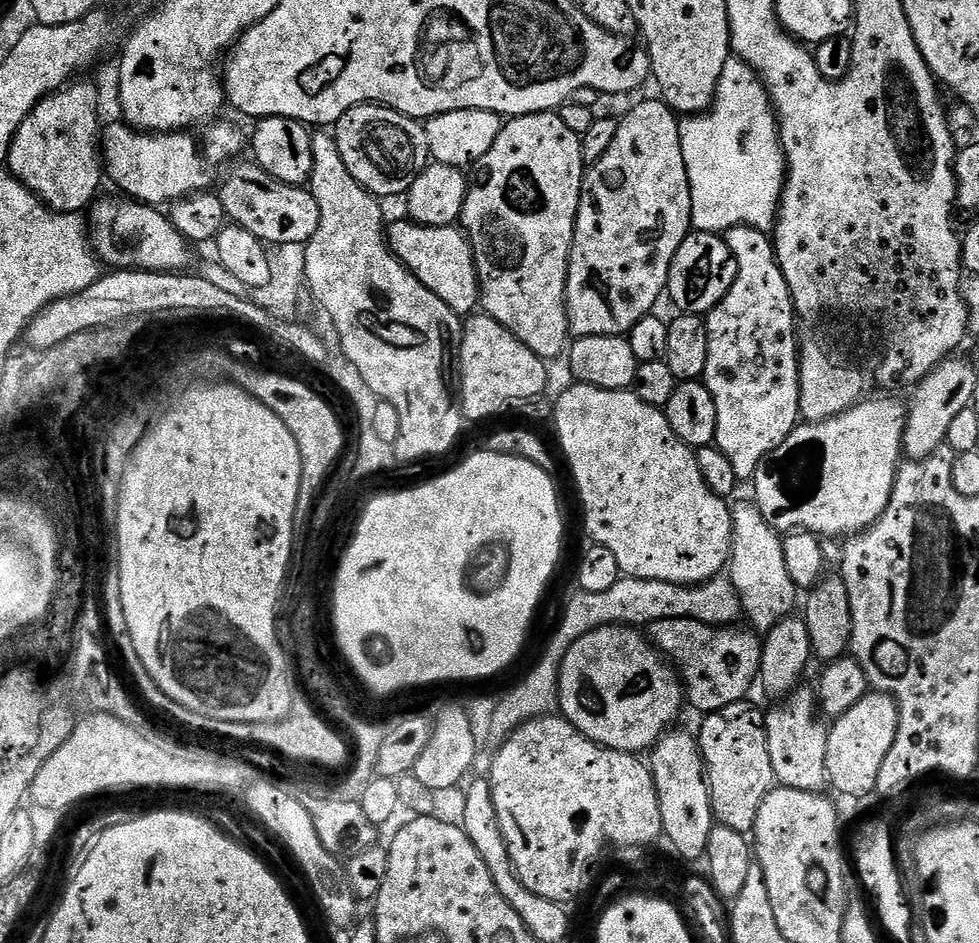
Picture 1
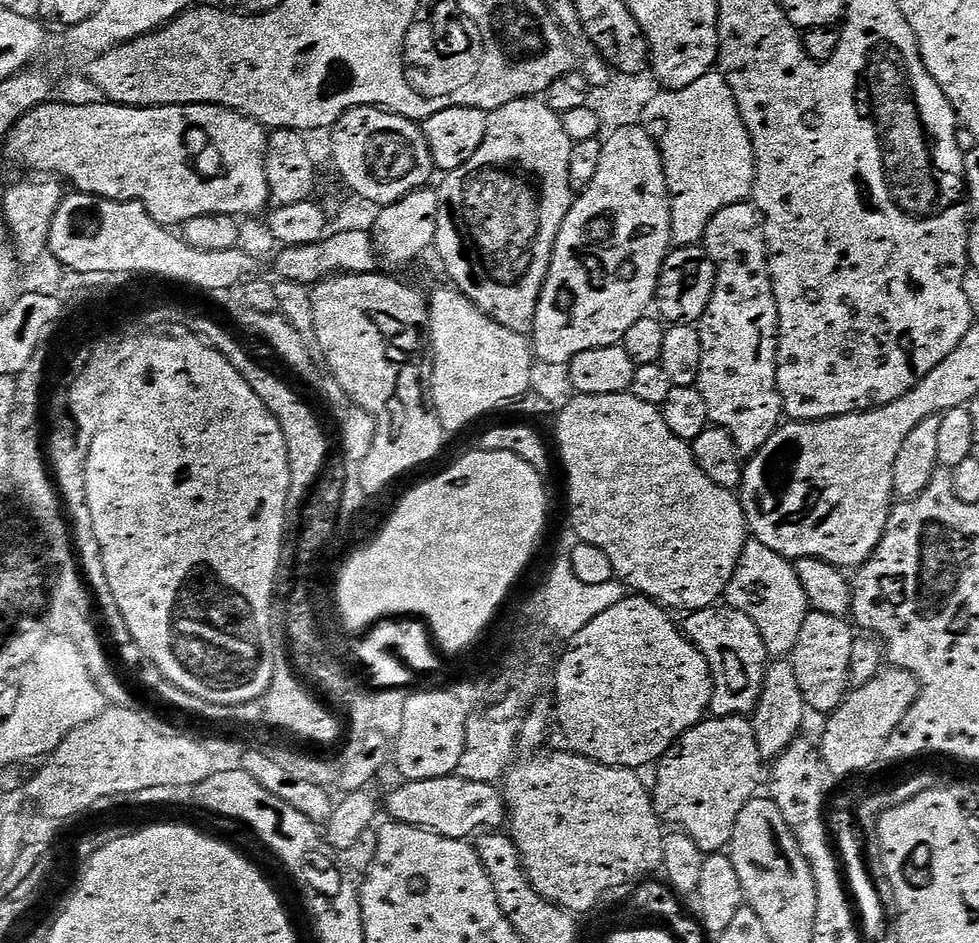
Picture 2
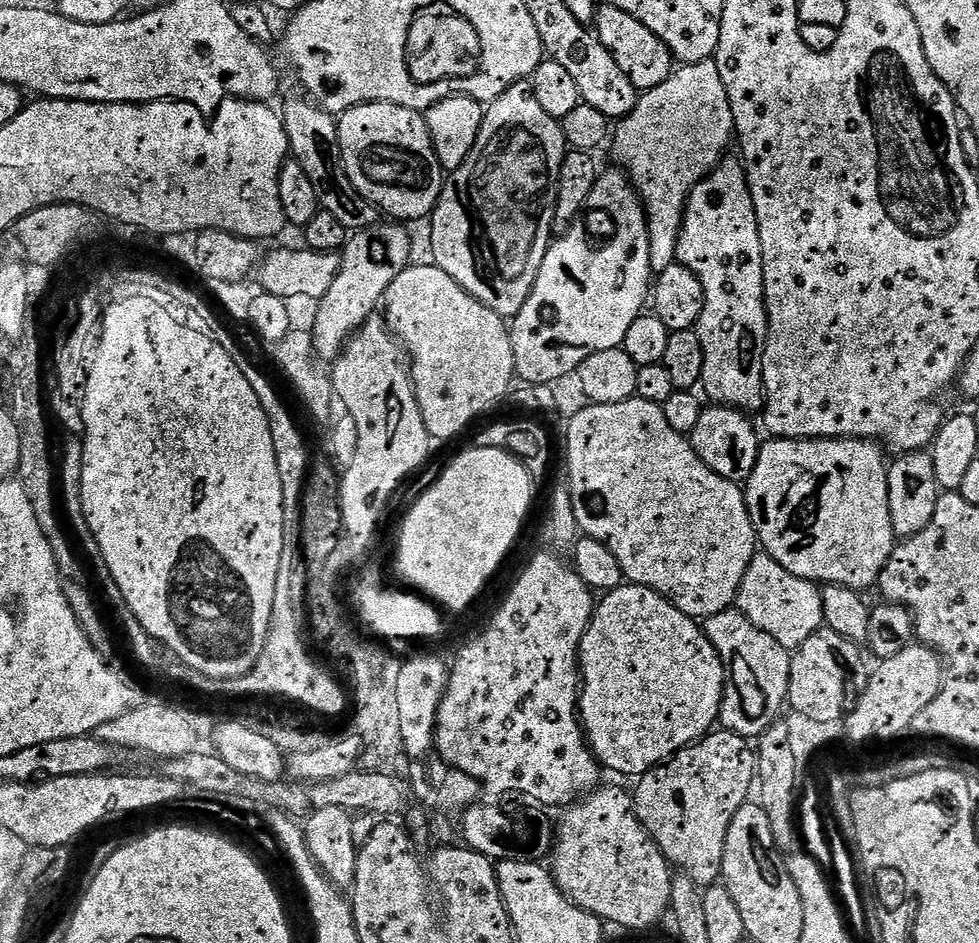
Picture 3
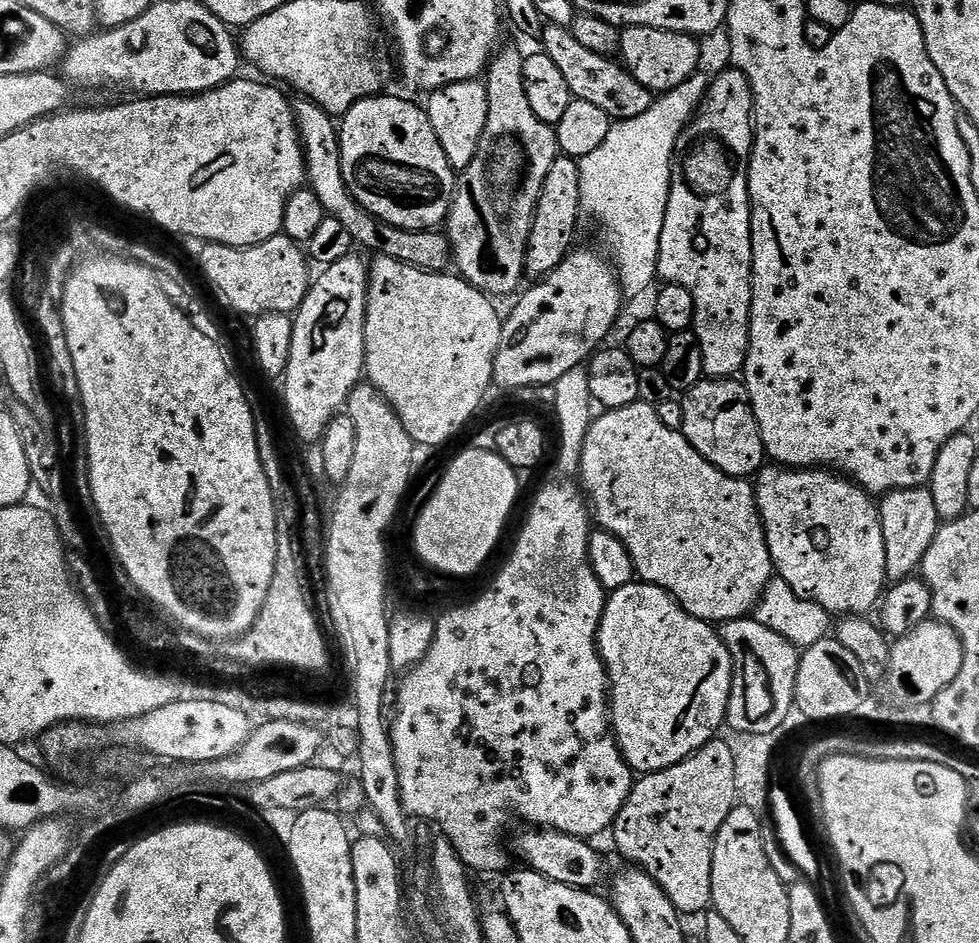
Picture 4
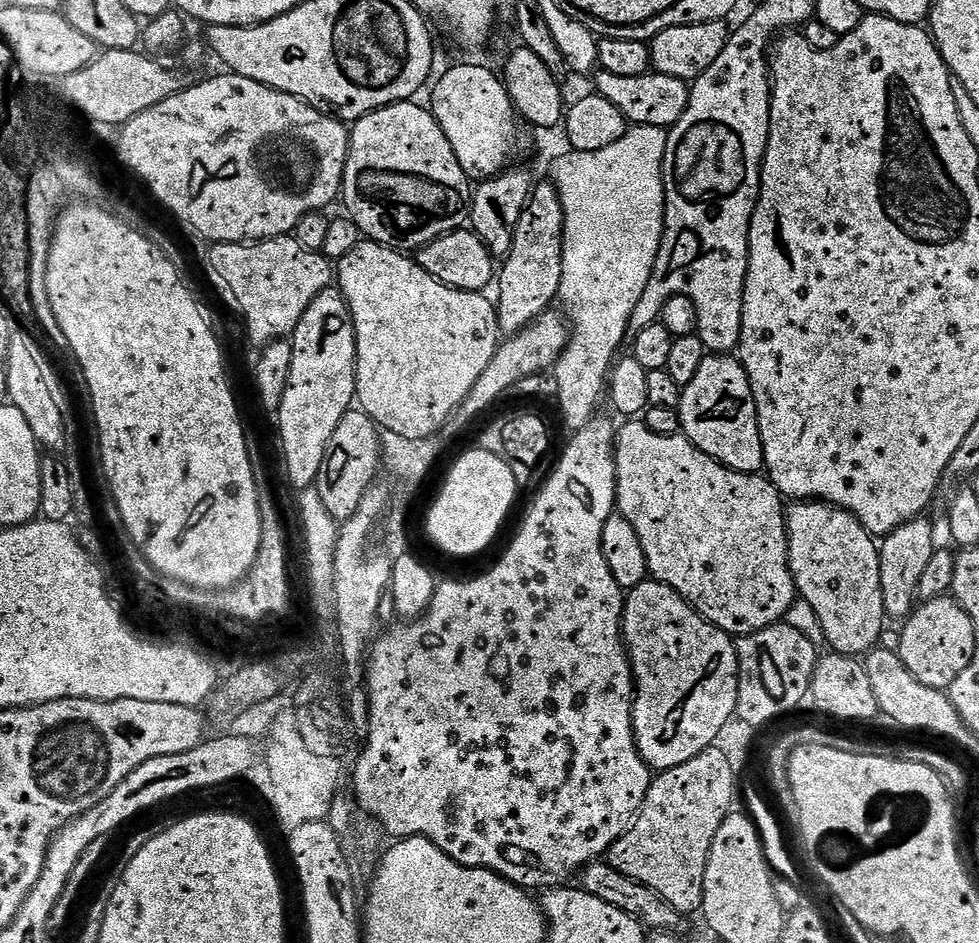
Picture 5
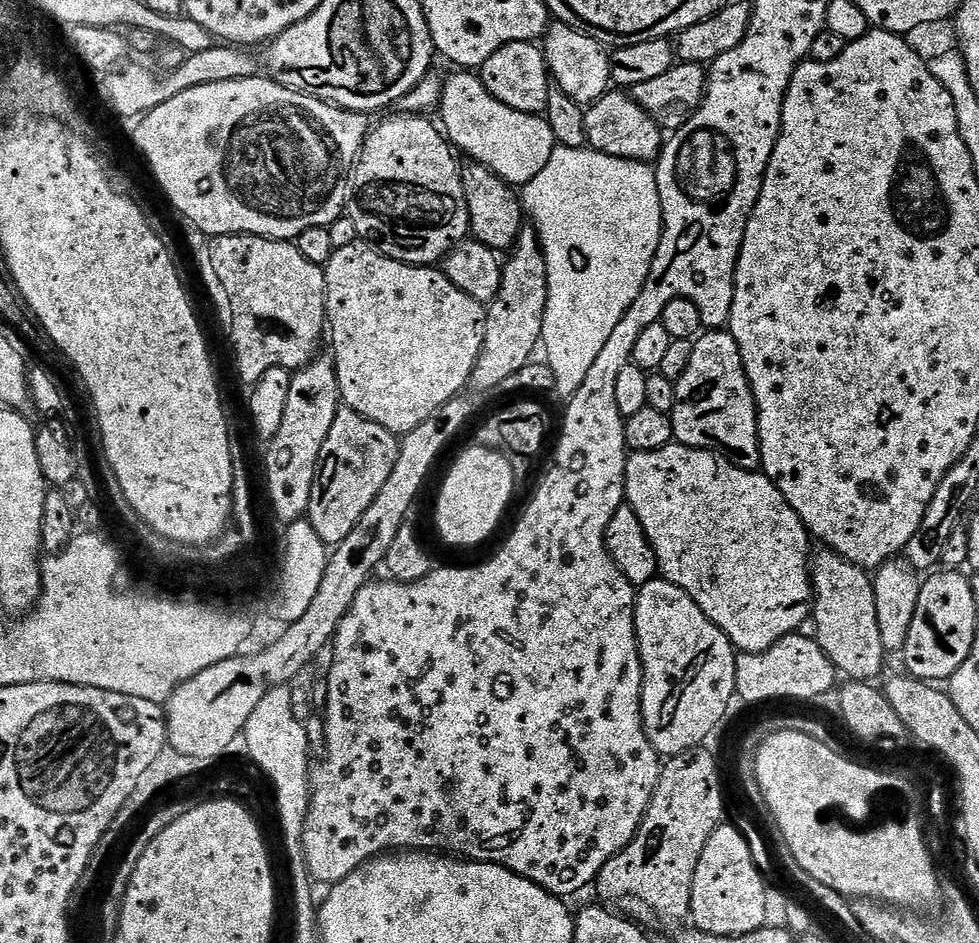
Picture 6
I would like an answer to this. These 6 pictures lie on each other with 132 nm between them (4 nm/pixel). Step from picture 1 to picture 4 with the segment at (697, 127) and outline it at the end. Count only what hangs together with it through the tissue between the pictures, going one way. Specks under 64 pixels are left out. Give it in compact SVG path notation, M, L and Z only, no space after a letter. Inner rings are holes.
M704 74L691 76L686 82L682 82L682 86L653 99L646 114L638 114L638 118L615 121L610 134L606 134L606 142L602 142L598 150L579 157L580 206L587 215L589 212L596 219L597 226L604 231L605 242L616 251L614 267L625 297L640 296L652 283L657 283L662 222L666 218L666 206L672 185L672 162L676 158L676 143L684 133L684 128L700 111L709 83L709 77L704 77Z

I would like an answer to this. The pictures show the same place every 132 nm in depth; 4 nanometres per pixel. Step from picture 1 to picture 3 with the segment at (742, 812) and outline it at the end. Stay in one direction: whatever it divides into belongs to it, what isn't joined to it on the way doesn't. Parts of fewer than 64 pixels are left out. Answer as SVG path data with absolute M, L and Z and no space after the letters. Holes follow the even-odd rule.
M713 730L694 744L689 744L671 760L665 760L659 768L653 768L642 777L634 791L636 816L650 834L652 841L659 846L673 869L679 870L701 886L715 885L722 876L722 858L726 850L726 834L734 814L742 805L749 803L748 791L753 791L757 779L757 753L745 737Z

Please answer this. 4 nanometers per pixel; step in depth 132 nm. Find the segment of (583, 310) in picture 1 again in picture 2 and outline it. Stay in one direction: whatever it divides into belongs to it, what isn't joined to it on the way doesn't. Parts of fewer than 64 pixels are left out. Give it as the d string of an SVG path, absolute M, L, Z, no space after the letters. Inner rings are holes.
M635 124L624 127L618 132L605 137L602 143L602 156L598 172L590 182L590 186L573 201L571 210L568 211L563 224L560 227L559 236L555 242L555 250L552 251L551 265L548 268L546 282L540 291L538 310L535 312L535 322L532 325L531 337L533 353L542 364L571 365L571 362L582 352L598 349L602 346L620 344L631 326L640 321L649 313L655 301L657 282L660 280L661 266L665 262L672 249L672 195L665 176L664 158L660 152L657 139L653 138L641 127Z

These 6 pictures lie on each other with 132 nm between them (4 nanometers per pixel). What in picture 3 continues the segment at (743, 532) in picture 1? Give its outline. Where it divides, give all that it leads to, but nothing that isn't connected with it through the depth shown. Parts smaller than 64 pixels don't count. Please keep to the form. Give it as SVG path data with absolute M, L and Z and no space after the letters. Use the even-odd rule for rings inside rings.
M758 552L747 567L735 605L737 611L743 613L760 630L766 631L789 652L800 648L824 624L821 589L810 580L790 574L765 552Z

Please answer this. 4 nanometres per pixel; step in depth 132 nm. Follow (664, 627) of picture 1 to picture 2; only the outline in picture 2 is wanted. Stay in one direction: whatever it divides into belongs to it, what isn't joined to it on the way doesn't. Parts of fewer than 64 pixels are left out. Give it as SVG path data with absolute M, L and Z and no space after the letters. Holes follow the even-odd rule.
M713 606L687 613L682 620L682 631L706 658L712 671L714 687L710 705L711 715L718 717L752 714L759 705L764 676L770 665L770 655L763 644L758 626L738 609Z

